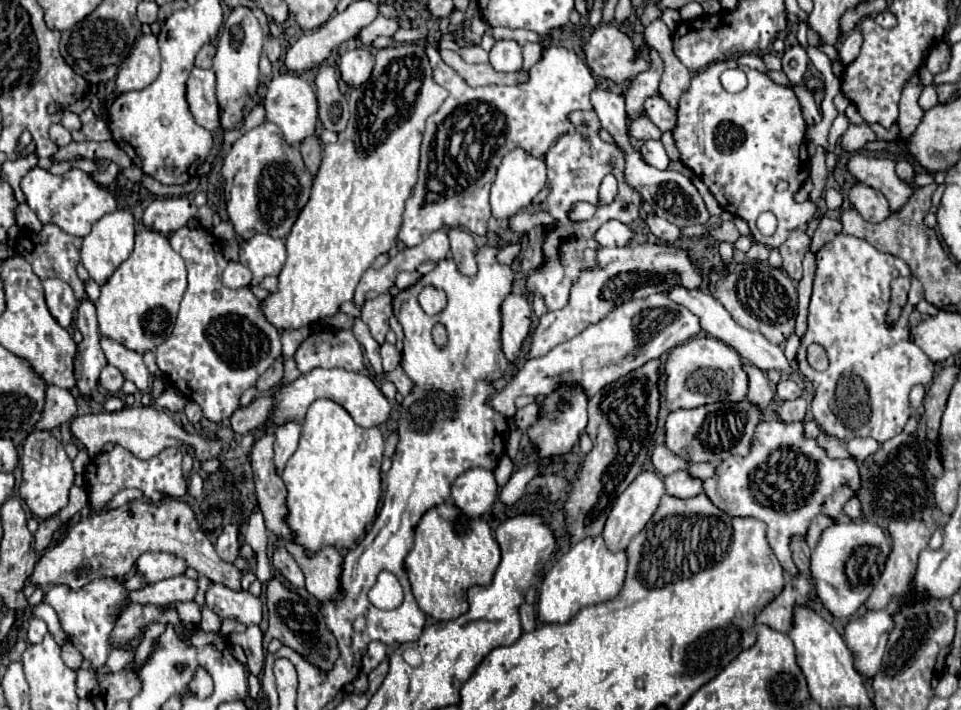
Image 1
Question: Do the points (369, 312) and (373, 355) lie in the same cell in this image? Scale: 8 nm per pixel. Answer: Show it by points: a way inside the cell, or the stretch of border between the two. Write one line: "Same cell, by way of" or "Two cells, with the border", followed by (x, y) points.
Two cells, with the border (360, 318), (369, 327), (372, 337), (374, 337), (374, 339), (376, 339), (376, 341), (381, 346)

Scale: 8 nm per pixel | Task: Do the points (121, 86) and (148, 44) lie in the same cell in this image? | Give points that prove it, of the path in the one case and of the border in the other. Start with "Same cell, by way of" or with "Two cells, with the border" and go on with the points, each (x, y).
Same cell, by way of (133, 63)

